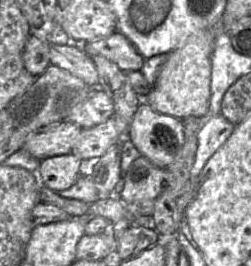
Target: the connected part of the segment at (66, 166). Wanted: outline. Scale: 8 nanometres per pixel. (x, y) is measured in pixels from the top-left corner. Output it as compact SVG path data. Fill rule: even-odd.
M74 154L58 155L40 161L38 177L53 191L70 188L79 176L81 160Z

